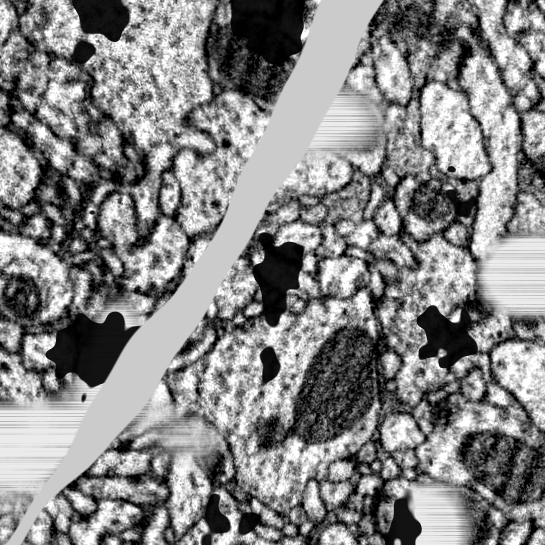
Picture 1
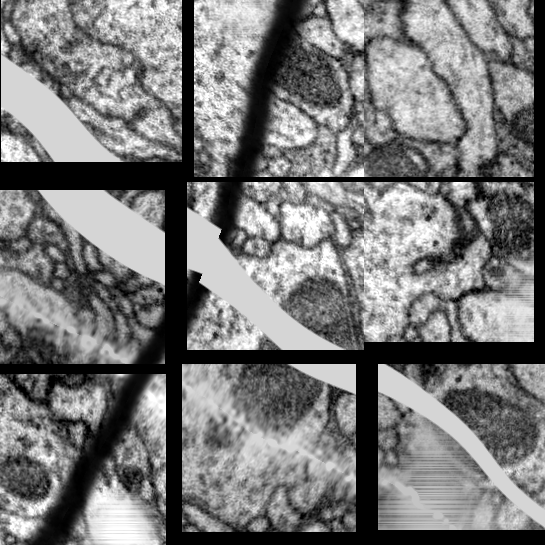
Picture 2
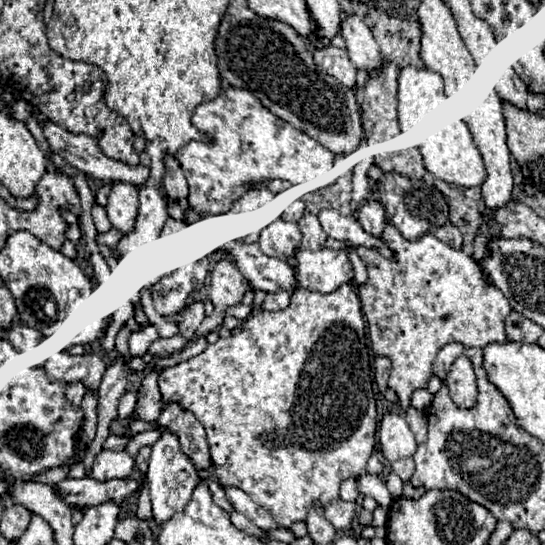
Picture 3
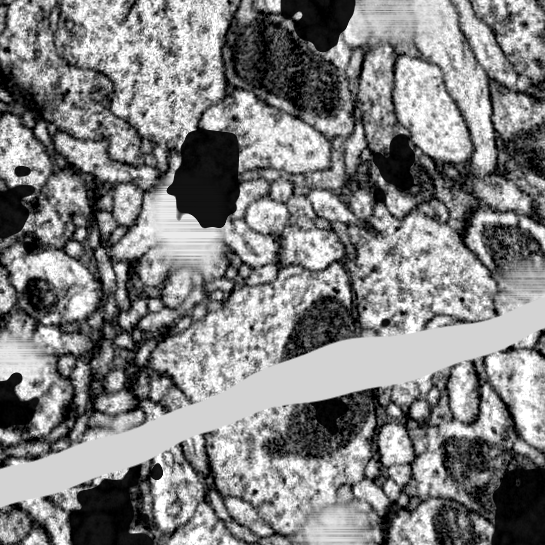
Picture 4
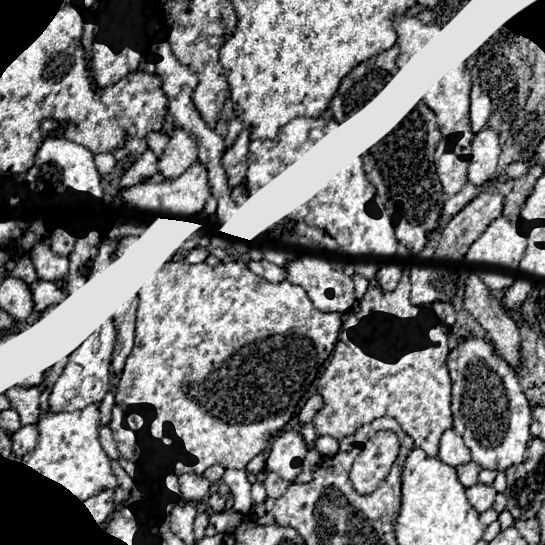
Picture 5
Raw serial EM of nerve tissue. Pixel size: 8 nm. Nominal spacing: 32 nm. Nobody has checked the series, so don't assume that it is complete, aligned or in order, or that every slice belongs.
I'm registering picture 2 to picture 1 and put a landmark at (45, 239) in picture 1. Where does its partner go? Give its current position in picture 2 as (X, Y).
(45, 274)

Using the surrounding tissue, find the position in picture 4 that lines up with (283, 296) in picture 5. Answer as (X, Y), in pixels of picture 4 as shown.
(285, 284)

